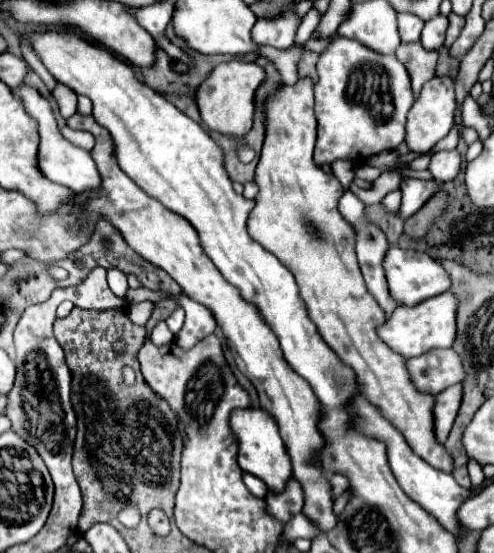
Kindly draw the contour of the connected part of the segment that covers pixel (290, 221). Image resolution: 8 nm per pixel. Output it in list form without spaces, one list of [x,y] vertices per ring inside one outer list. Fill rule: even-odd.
[[[304,78],[298,80],[294,86],[282,86],[274,96],[270,96],[266,104],[266,140],[262,148],[262,156],[256,168],[256,184],[260,192],[256,196],[256,208],[250,214],[248,230],[250,236],[268,252],[272,252],[296,278],[300,298],[306,306],[308,318],[316,324],[318,334],[322,340],[340,356],[344,364],[348,364],[358,378],[362,396],[380,410],[380,414],[404,436],[412,452],[428,462],[432,468],[452,474],[452,456],[448,450],[436,440],[434,434],[434,396],[428,392],[416,390],[406,370],[406,358],[392,352],[378,336],[378,326],[386,322],[386,314],[378,308],[376,300],[368,294],[364,286],[364,278],[358,268],[358,260],[354,254],[356,236],[352,226],[338,212],[338,200],[344,194],[342,184],[336,180],[334,174],[326,174],[320,166],[316,166],[312,152],[316,144],[316,118],[314,118],[314,98],[312,98],[312,80]]]

